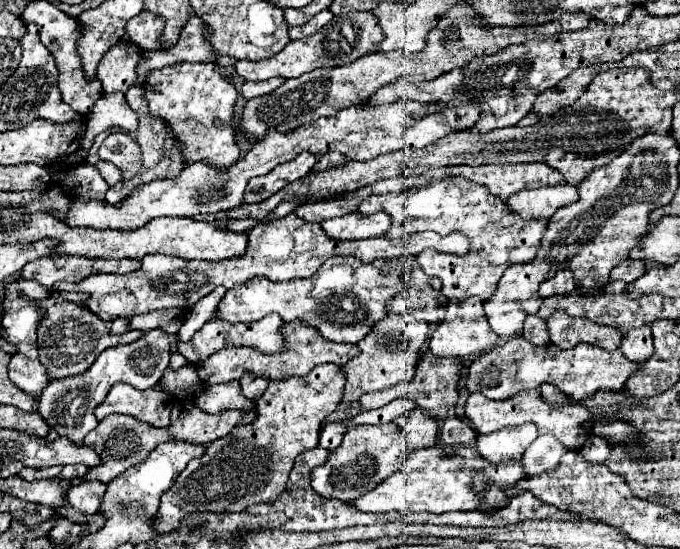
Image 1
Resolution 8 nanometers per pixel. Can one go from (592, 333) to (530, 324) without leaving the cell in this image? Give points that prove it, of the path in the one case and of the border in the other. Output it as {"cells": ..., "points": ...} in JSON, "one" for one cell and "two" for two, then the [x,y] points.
{"cells":"two","points":[[547,321],[551,341]]}

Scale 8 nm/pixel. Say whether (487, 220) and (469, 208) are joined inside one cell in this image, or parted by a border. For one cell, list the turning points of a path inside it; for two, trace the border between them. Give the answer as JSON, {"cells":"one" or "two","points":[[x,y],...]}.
{"cells":"one","points":[[477,216]]}

